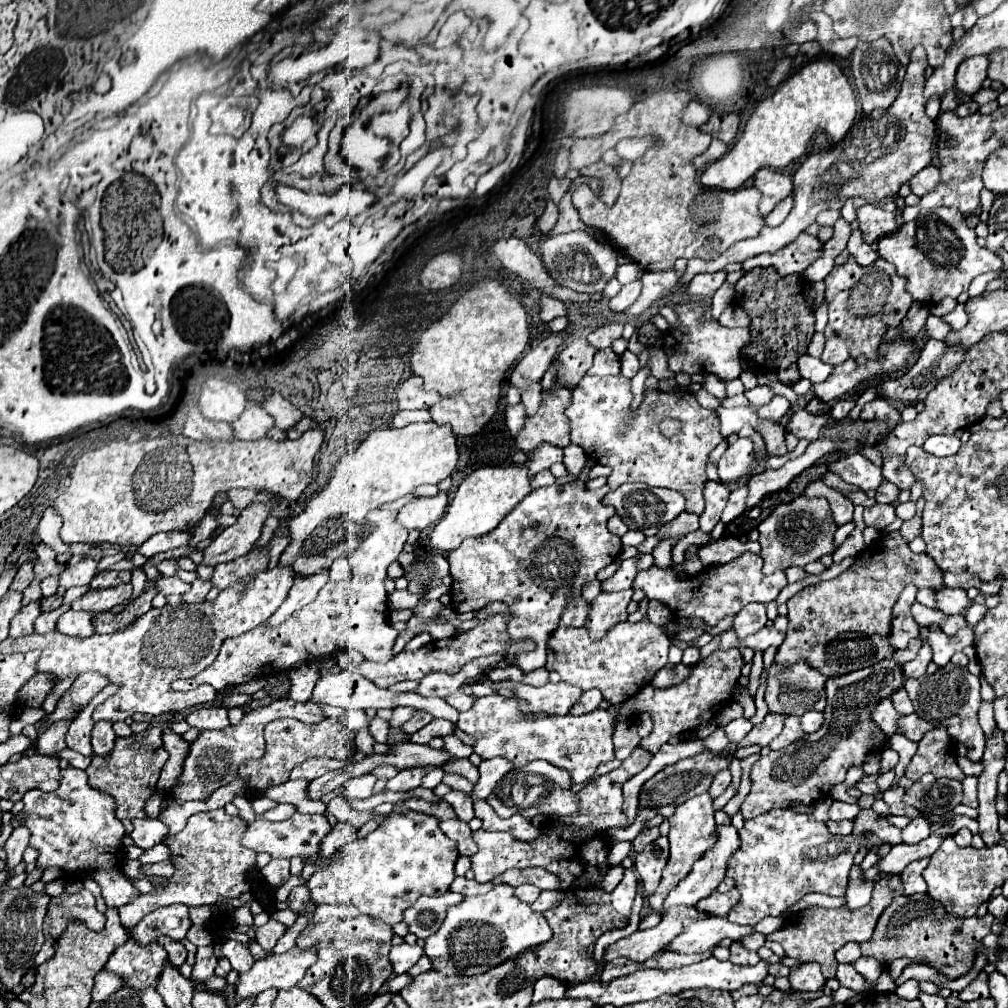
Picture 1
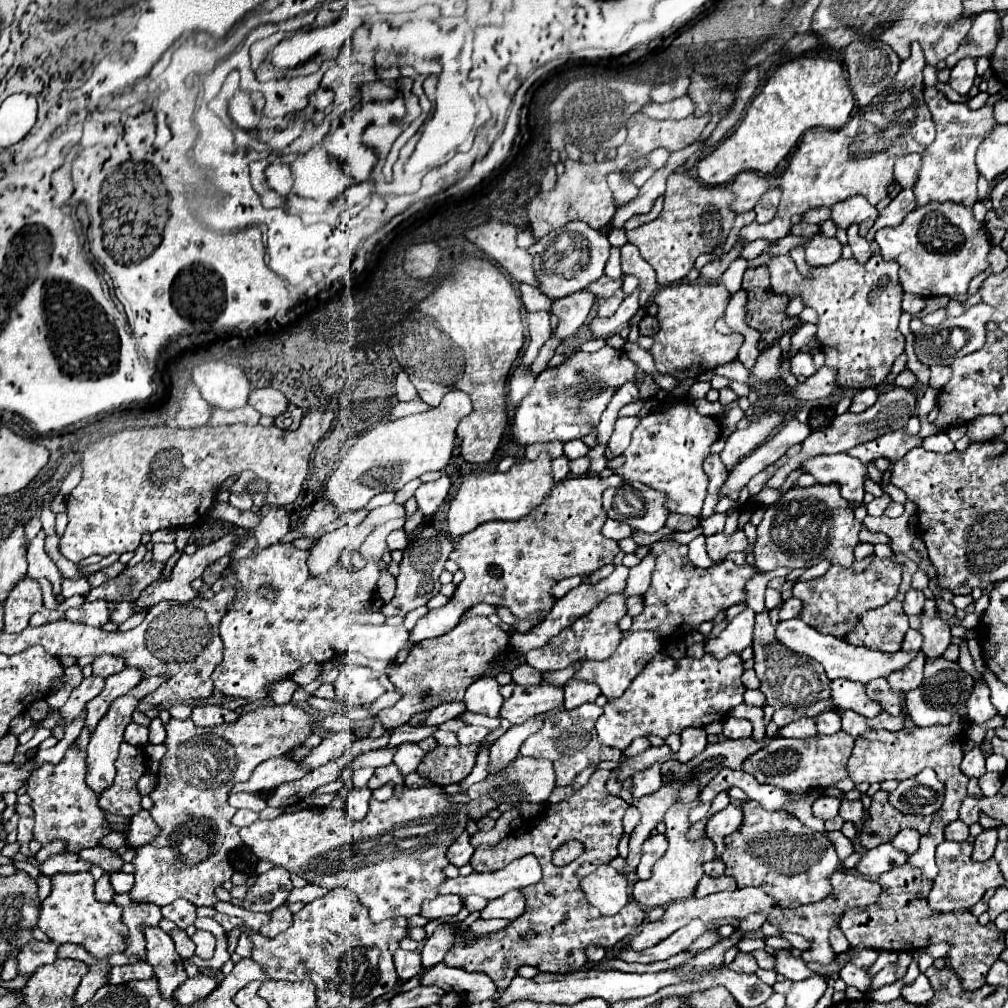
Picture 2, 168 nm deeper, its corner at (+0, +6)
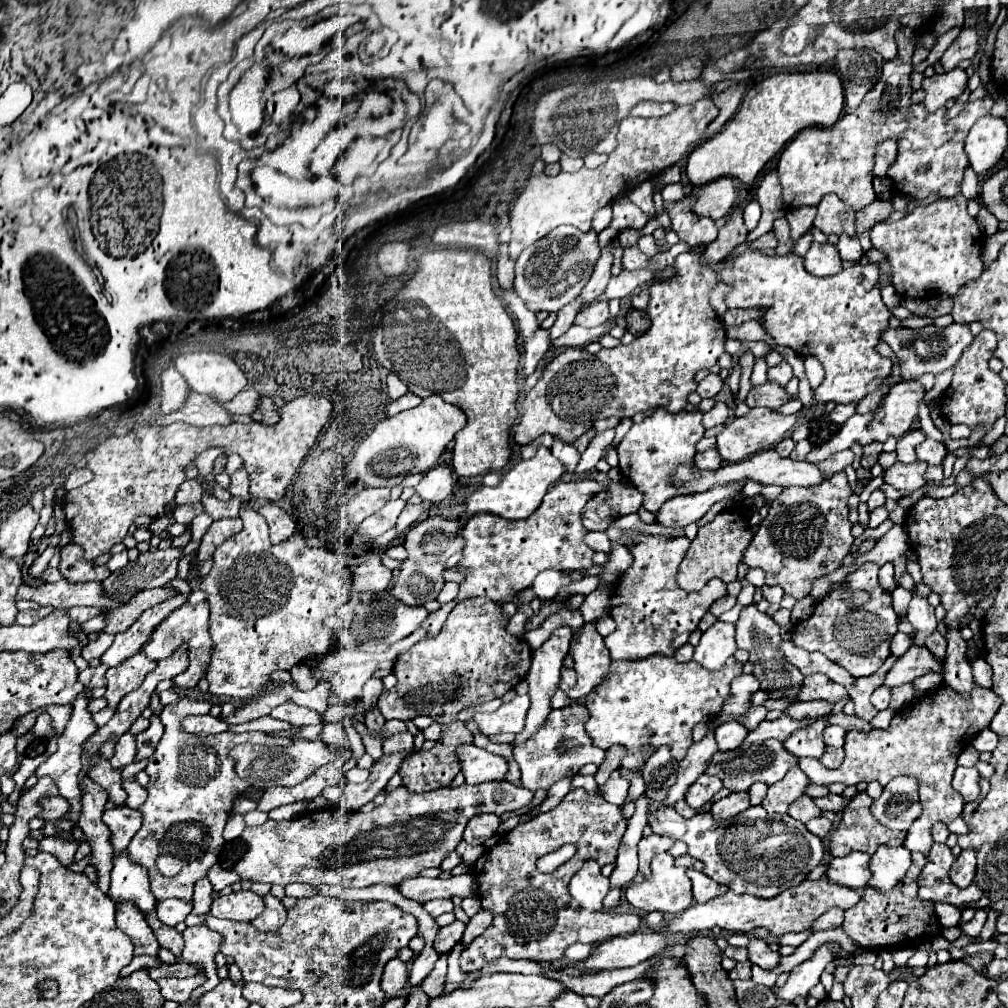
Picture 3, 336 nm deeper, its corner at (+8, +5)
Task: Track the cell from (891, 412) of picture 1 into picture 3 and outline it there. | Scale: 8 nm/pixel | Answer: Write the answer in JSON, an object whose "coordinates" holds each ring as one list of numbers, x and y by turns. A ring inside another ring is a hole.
{"coordinates":[[837,404,835,406,835,410,827,416,831,422,835,422,835,424,843,424,849,416,853,416,855,414,855,404,847,404,847,406,843,406,843,404]]}

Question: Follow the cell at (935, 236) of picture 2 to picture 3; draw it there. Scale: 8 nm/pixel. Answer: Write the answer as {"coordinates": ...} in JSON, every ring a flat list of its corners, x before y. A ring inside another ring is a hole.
{"coordinates":[[963,194,915,208,901,220,875,224,871,242,873,248,887,254,893,272,893,288,903,298,933,298,937,294,953,296,963,284,979,278,983,272,981,250,985,234,979,230,977,220,967,214,967,198]]}

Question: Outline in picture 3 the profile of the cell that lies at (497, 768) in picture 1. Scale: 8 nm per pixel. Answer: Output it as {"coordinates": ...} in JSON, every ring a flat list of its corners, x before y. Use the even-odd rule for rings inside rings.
{"coordinates":[[559,626,557,630,553,630,553,634,549,636,549,640,541,646,541,648,537,648,537,650,533,650,533,662,531,662,531,668,529,668,529,674,525,676,525,680,527,680,527,684,529,684,529,698,533,700,531,702,531,708,529,708,529,714,527,714,527,722,525,722,525,728,523,728,523,732,519,732,517,734,517,738,515,738,515,742,511,744,511,746,515,746,515,744,521,744,523,740,527,740,527,736,533,736,533,732,537,732,539,730,539,726,545,722,545,718,549,716,549,712,551,712,551,698,553,698,553,694,555,694,555,690,557,690,557,684,559,684,559,672,561,672,561,666,563,666,563,658,567,656,567,652,569,652,569,644,571,644,571,628,569,626]]}

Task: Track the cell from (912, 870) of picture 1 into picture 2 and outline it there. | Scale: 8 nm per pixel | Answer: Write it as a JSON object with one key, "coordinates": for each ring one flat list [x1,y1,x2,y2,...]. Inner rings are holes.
{"coordinates":[[907,719,907,729,903,731,867,731,857,737,855,749,851,753,851,759,847,763,849,777,855,783,881,783,881,781,895,779,902,781,909,779,923,771,925,767,931,767,937,777,945,783,945,803,941,811,937,811,935,827,931,827,931,835,921,837,919,851,909,857,909,865,921,869,923,879,935,879,937,865,935,865,935,847,943,841,943,829,945,823,951,823,959,817,959,805,967,793,967,775,963,775,959,763,963,759,961,743,963,741,963,723,951,723,951,725,931,725,931,727,917,727]]}

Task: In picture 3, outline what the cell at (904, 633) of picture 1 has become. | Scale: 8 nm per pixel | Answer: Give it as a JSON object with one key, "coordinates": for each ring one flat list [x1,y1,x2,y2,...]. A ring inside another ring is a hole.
{"coordinates":[[865,562,855,572,845,576,841,582,845,586,849,584,853,590,859,588,865,590,869,594,869,602,861,604,859,608,849,608,841,598,843,590,841,588,833,590,827,598,815,604,811,618,793,626,793,644,803,650,823,652,831,662,845,668,853,678,871,676,873,672,877,672,877,668,891,654,889,642,897,632,897,622,899,622,899,616,891,608,891,594,883,590,877,582,877,572,879,572,877,564]]}

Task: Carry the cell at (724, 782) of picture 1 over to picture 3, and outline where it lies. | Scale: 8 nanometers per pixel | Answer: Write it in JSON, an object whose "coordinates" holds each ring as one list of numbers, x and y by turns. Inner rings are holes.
{"coordinates":[[701,774,687,790,685,794,685,802,691,806,691,808,701,808,705,802,709,802,713,798,715,792,719,792,723,788,723,782,715,776,705,776]]}

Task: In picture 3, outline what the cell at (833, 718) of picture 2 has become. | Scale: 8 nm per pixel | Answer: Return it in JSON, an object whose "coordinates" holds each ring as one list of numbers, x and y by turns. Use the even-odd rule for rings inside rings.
{"coordinates":[[827,726,825,732,823,732,825,740,827,740,827,746,835,746,835,748,843,748,845,744,845,736,847,736,847,730,845,728,839,728,839,726]]}

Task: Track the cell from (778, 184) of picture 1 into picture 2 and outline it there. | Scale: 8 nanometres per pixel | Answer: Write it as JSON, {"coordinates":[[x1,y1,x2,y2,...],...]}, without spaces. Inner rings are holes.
{"coordinates":[[747,171,743,175,737,175,731,183,731,191,737,195,737,201,733,203,735,211,737,213,751,211,769,187,771,187,771,181,767,175,761,175,755,171]]}

